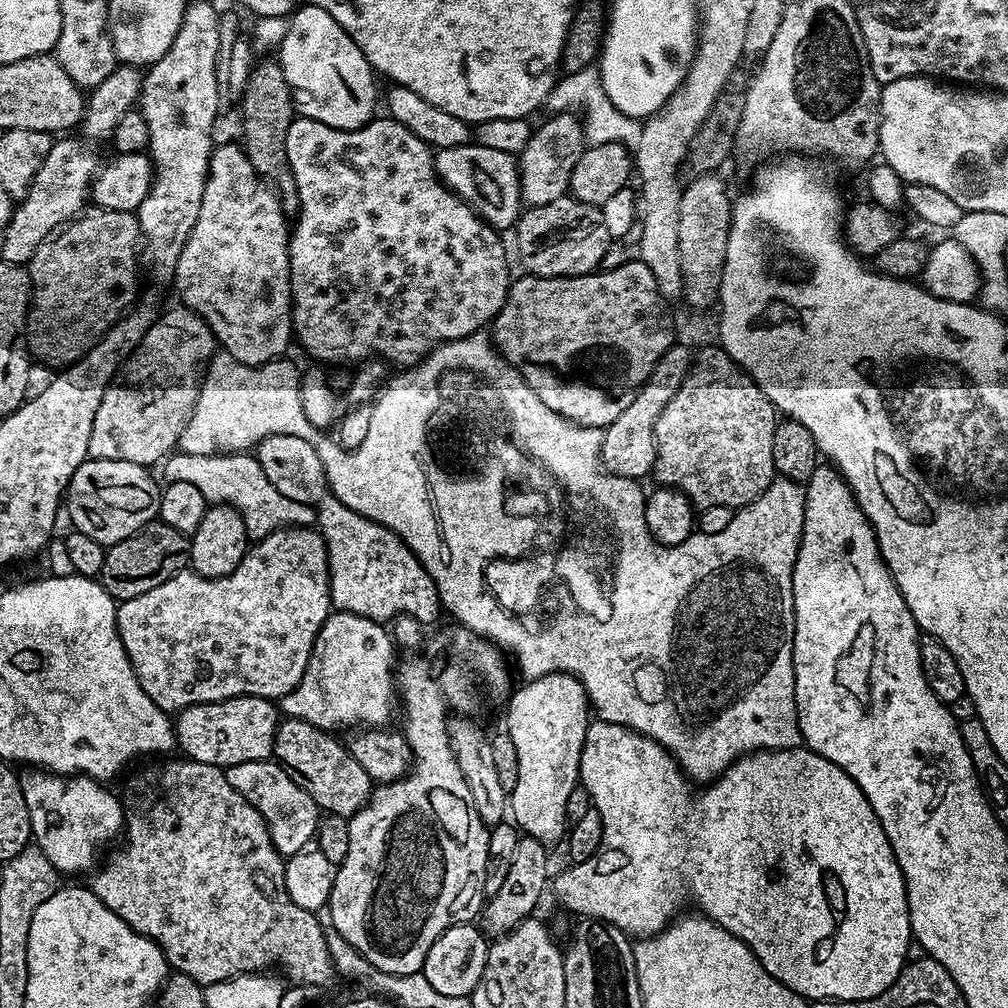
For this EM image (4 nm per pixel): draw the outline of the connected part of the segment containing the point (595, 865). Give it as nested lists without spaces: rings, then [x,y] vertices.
[[[596,718],[591,721],[586,730],[586,738],[582,746],[582,758],[580,759],[580,779],[579,783],[584,787],[590,799],[592,806],[598,810],[598,814],[602,814],[602,842],[600,843],[600,851],[595,852],[593,856],[586,862],[581,864],[572,864],[568,866],[565,872],[555,873],[554,884],[556,880],[556,896],[569,908],[572,912],[577,912],[577,917],[591,918],[594,920],[605,920],[607,924],[618,926],[627,932],[632,938],[647,938],[655,936],[658,932],[663,932],[665,928],[671,925],[672,921],[677,919],[680,907],[687,902],[688,896],[697,904],[699,911],[708,919],[713,920],[718,926],[722,926],[726,930],[730,930],[730,934],[734,934],[734,938],[738,938],[747,946],[758,958],[758,962],[762,962],[762,966],[774,978],[778,978],[778,982],[782,982],[790,990],[794,990],[798,995],[803,996],[805,1000],[811,1002],[814,1000],[861,1000],[862,998],[874,998],[878,994],[882,994],[882,990],[886,990],[898,978],[898,974],[903,970],[908,959],[908,944],[912,939],[912,927],[910,926],[910,914],[908,913],[908,895],[906,894],[906,886],[904,885],[904,875],[898,866],[898,862],[894,858],[894,850],[890,846],[890,842],[886,838],[886,830],[882,830],[882,822],[874,814],[874,810],[870,806],[870,802],[866,798],[866,794],[862,794],[862,790],[854,782],[854,778],[848,775],[837,766],[834,762],[830,762],[826,758],[822,758],[818,753],[812,751],[807,746],[798,748],[777,748],[775,750],[761,750],[758,752],[749,752],[740,757],[739,760],[733,760],[732,765],[727,768],[723,774],[717,776],[715,780],[707,785],[705,792],[700,792],[695,796],[692,793],[693,785],[687,776],[684,775],[679,764],[676,763],[675,756],[670,755],[668,751],[658,742],[654,742],[649,736],[644,736],[640,732],[635,732],[633,728],[628,728],[625,724],[611,724],[605,720]]]

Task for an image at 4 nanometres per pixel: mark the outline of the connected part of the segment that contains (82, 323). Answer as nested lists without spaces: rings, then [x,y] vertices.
[[[89,207],[81,211],[75,220],[68,221],[63,228],[59,229],[51,238],[44,241],[42,246],[32,255],[26,265],[28,283],[30,285],[30,303],[28,305],[28,322],[26,325],[26,344],[31,355],[36,356],[44,364],[60,364],[56,366],[67,366],[75,364],[77,360],[91,350],[95,344],[110,330],[110,326],[116,323],[129,308],[133,307],[136,296],[136,256],[138,260],[138,241],[141,239],[139,219],[131,212],[119,212],[118,210],[106,210],[105,208]]]

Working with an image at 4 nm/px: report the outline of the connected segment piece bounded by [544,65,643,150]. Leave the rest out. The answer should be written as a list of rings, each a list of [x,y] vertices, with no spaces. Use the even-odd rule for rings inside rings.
[[[597,65],[565,73],[557,81],[555,87],[549,89],[544,104],[546,108],[549,108],[548,112],[552,114],[580,113],[584,125],[585,141],[591,145],[618,142],[626,145],[630,150],[634,150],[640,145],[643,123],[637,117],[622,114],[610,101],[605,87],[602,86],[601,74]]]

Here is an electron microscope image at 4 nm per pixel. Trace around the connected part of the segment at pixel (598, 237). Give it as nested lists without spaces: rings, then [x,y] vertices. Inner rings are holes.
[[[571,194],[521,211],[514,225],[515,232],[520,256],[524,259],[523,271],[534,276],[586,276],[600,268],[610,243],[599,207],[578,202]]]

